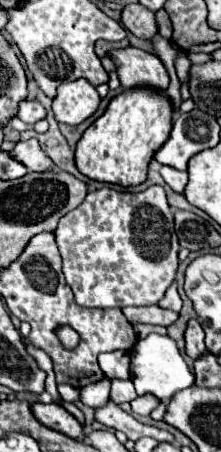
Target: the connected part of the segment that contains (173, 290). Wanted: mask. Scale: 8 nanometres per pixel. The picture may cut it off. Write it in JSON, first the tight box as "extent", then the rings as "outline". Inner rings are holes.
{"extent":[159,282,183,312],"outline":[[[175,282],[169,286],[169,290],[167,290],[165,298],[159,302],[159,306],[161,306],[161,308],[169,308],[169,310],[173,310],[173,312],[179,312],[179,310],[181,310],[183,300],[181,300],[181,296],[179,296],[179,292],[177,292],[177,284],[175,284]]]}

